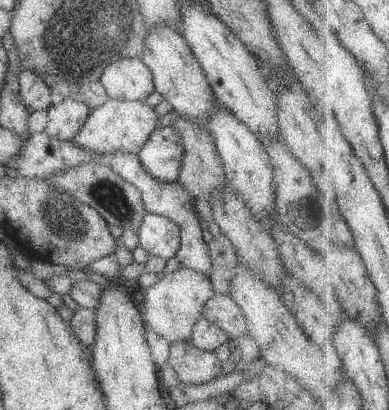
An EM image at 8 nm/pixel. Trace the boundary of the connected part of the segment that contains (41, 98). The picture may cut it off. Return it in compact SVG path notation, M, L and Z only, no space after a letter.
M22 69L18 75L19 97L28 113L48 109L51 106L51 90L45 85L44 79L34 70Z

